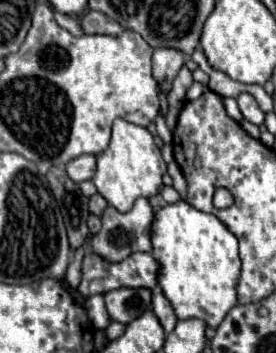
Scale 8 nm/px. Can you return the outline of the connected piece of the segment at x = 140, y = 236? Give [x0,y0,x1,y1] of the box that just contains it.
[92,198,154,262]

